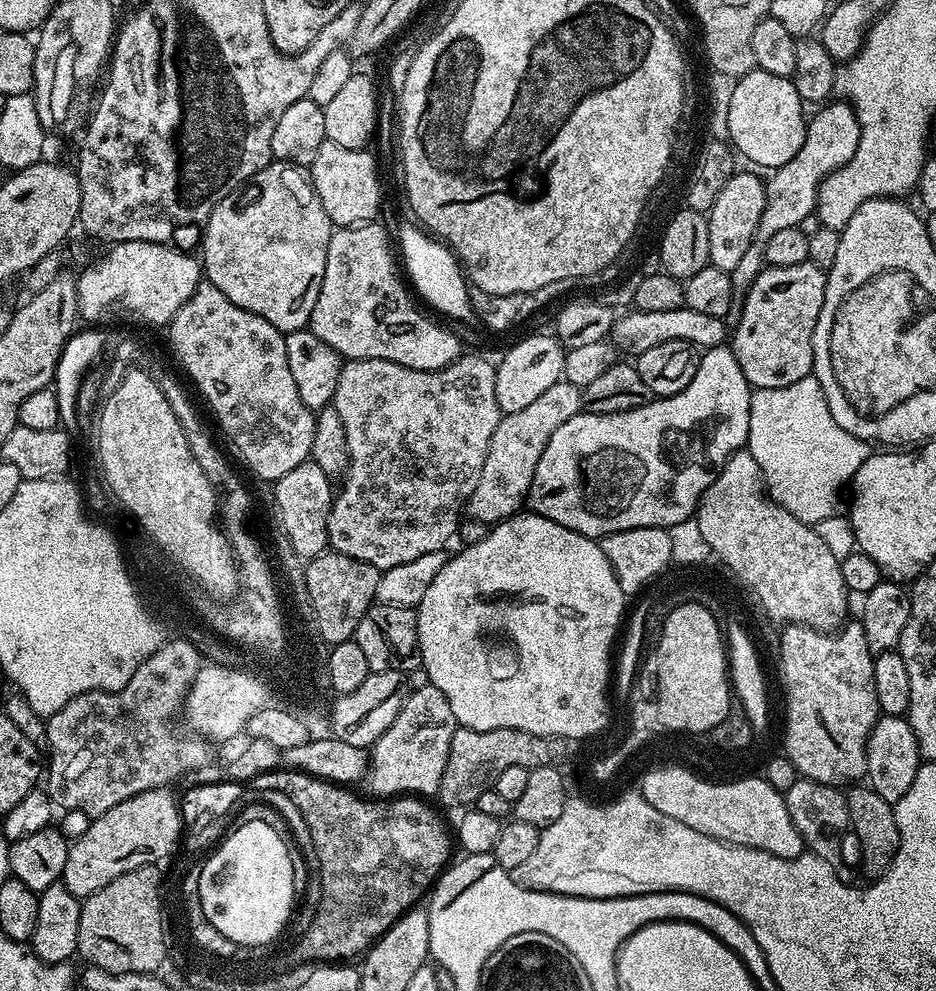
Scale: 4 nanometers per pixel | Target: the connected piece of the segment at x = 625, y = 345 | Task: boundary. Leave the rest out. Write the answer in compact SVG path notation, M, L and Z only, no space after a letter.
M687 306L678 310L661 310L656 312L625 311L617 315L616 325L612 328L611 343L615 344L621 353L629 352L632 358L641 356L653 346L662 342L681 340L695 344L697 349L707 350L717 348L719 344L729 339L730 329L724 324L723 316L702 314L699 310L690 310Z

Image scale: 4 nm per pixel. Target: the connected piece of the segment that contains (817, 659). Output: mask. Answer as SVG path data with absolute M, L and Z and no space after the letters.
M848 622L835 630L811 628L805 624L789 624L780 636L779 683L786 686L790 728L786 730L787 747L783 755L792 752L790 762L801 777L823 784L852 786L865 779L866 750L872 727L882 713L878 706L878 693L874 690L874 657L866 646L866 630L859 622Z

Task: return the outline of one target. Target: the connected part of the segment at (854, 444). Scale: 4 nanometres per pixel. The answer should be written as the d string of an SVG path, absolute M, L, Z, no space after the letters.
M809 374L790 386L753 391L746 451L758 462L772 500L802 523L820 526L839 510L840 495L845 495L858 466L866 462L870 444L834 422L822 386Z

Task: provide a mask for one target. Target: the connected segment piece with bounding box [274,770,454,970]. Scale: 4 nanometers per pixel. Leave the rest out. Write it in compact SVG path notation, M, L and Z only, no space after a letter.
M280 770L274 777L281 792L296 800L300 813L308 820L308 828L312 828L312 837L320 855L315 863L320 870L320 905L312 920L312 948L289 947L287 950L292 956L288 955L288 964L296 970L300 964L312 966L317 962L352 962L356 955L357 959L384 936L386 930L398 922L398 918L417 907L429 895L441 872L450 863L448 855L452 852L452 844L454 848L453 837L449 829L448 832L444 829L435 810L428 805L431 803L423 799L401 794L395 798L363 800L351 787L347 787L345 793L338 793L326 787L328 781L304 771Z

